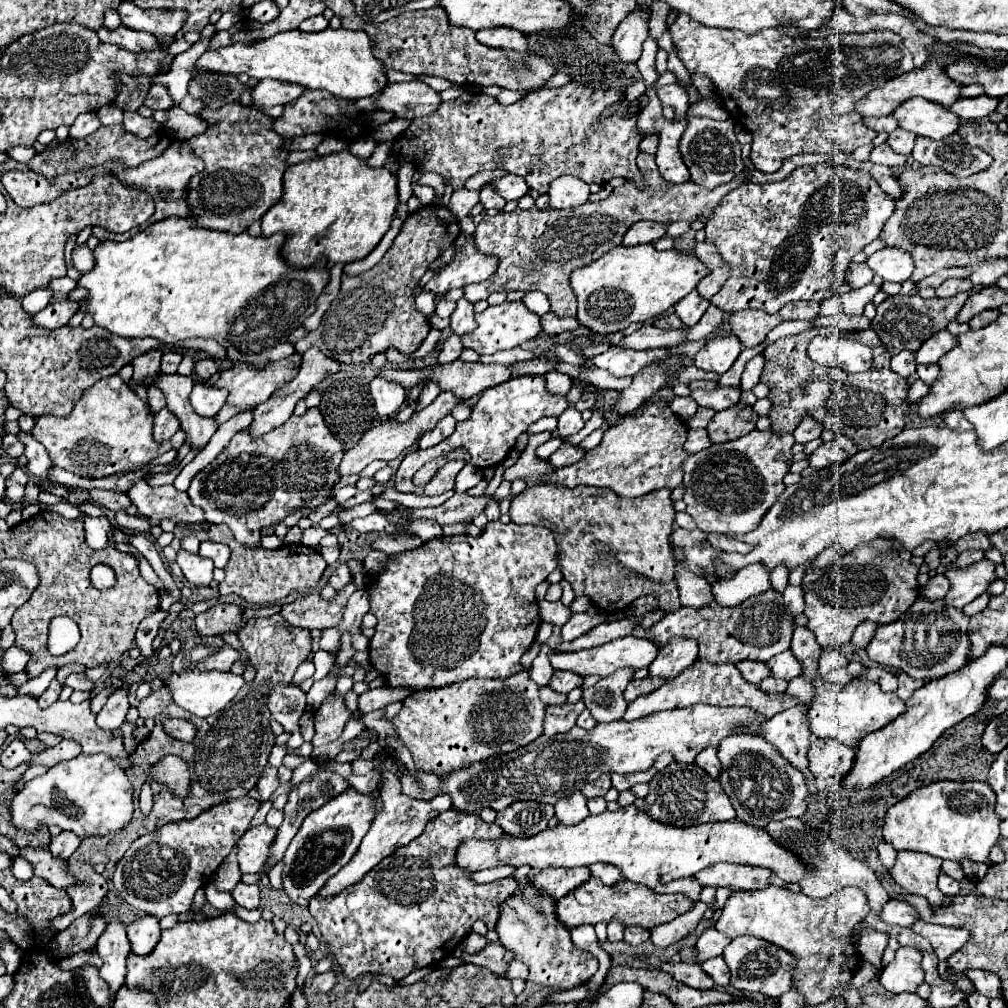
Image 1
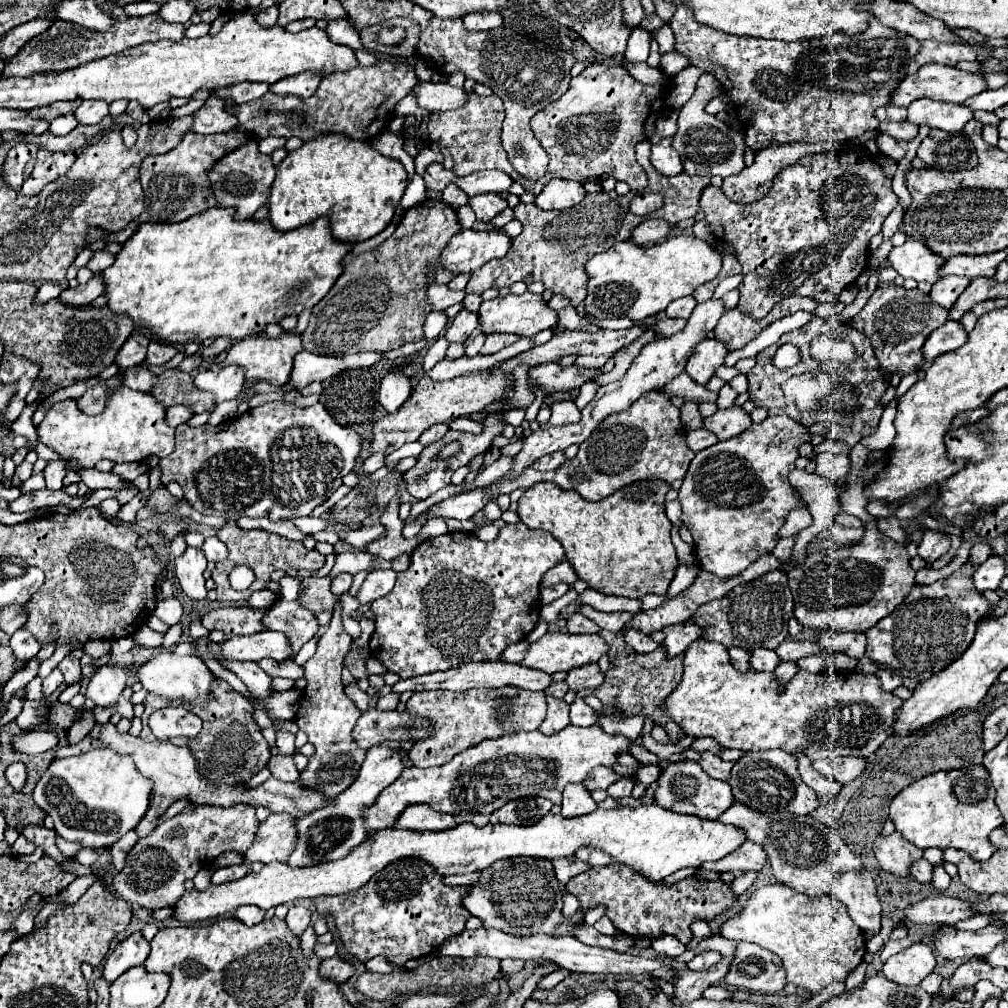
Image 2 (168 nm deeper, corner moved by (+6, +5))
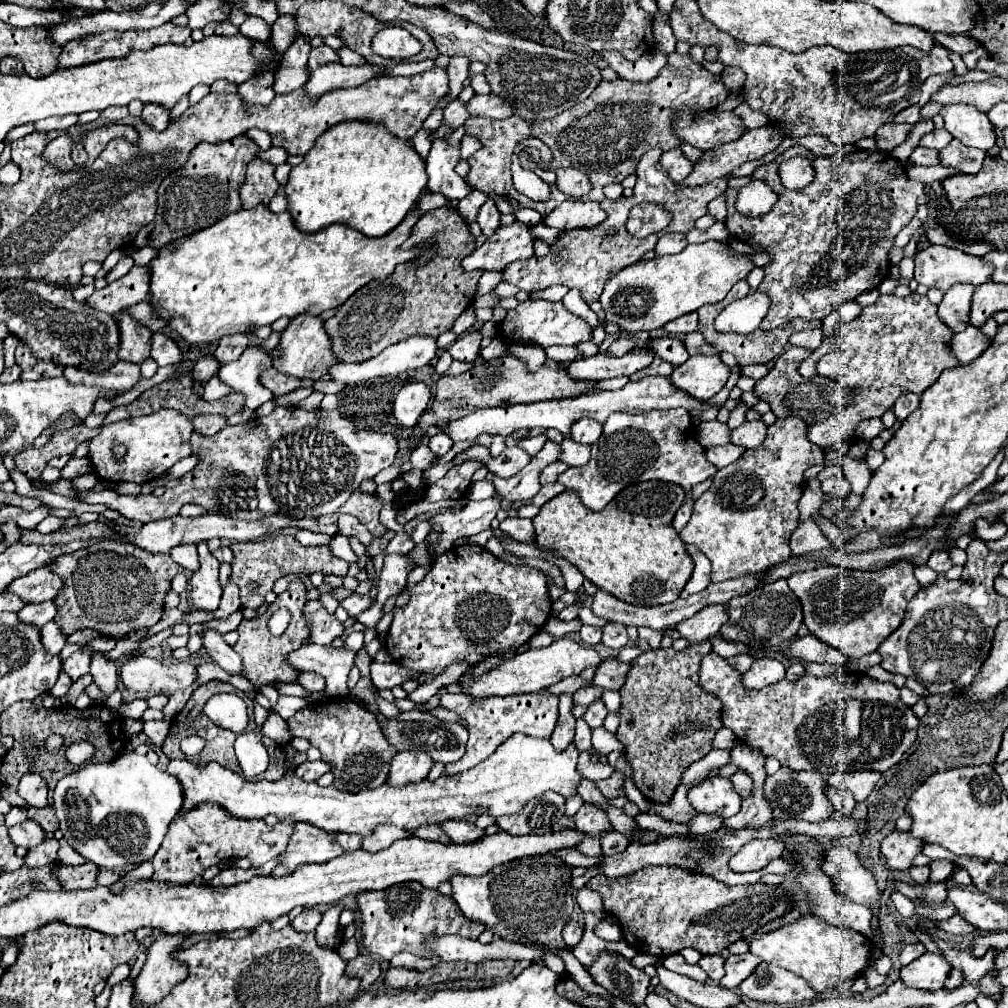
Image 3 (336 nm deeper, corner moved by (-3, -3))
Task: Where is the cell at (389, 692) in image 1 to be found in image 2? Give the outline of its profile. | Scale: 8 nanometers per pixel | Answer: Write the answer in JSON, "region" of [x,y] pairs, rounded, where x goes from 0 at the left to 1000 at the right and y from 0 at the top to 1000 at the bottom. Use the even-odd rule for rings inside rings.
{"region":[[[467,658],[467,660],[455,660],[445,666],[436,666],[436,668],[426,668],[426,670],[416,670],[416,672],[406,672],[388,682],[388,688],[400,688],[400,686],[428,686],[428,684],[445,684],[445,686],[465,686],[469,682],[499,682],[499,680],[511,680],[517,684],[525,686],[539,686],[547,678],[547,670],[539,666],[531,666],[527,662],[521,662],[517,658]]]}

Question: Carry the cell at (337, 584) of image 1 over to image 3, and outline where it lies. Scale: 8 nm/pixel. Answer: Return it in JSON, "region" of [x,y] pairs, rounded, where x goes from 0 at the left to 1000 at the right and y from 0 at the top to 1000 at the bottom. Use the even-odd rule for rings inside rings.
{"region":[[[349,588],[345,594],[337,596],[337,600],[345,606],[347,612],[355,612],[359,606],[363,606],[363,604],[369,600],[369,592],[367,592],[367,590],[355,590],[355,588]]]}

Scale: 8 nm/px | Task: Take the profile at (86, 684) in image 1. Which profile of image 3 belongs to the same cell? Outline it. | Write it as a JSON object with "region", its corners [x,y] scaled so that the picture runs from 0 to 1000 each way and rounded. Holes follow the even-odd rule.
{"region":[[[75,646],[67,654],[63,654],[63,658],[62,658],[62,664],[71,672],[71,676],[75,676],[83,668],[87,668],[87,662],[89,662],[89,648],[87,646]]]}

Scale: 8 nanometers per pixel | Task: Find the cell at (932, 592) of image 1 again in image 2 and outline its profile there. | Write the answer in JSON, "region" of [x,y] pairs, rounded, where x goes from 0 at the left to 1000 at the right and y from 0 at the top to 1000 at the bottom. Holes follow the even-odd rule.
{"region":[[[967,539],[967,541],[963,543],[963,549],[961,549],[961,553],[959,553],[959,559],[971,563],[981,551],[983,551],[983,545],[981,545],[979,539]]]}

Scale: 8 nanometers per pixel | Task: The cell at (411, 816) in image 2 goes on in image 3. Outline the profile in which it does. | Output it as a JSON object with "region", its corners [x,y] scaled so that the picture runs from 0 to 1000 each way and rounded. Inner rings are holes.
{"region":[[[460,813],[458,814],[440,814],[438,822],[444,826],[448,836],[454,836],[454,838],[472,836],[482,828],[480,822],[474,822],[468,814],[460,814]]]}

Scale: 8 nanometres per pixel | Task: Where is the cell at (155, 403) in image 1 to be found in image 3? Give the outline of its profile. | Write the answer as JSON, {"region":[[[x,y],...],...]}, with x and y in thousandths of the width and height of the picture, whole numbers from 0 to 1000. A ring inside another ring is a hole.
{"region":[[[117,358],[115,362],[111,362],[111,366],[107,366],[103,370],[87,370],[87,368],[81,368],[81,366],[75,366],[69,362],[63,366],[63,374],[67,374],[67,378],[73,378],[73,380],[99,382],[103,386],[115,386],[117,390],[123,390],[137,380],[139,362],[127,360],[127,358]]]}

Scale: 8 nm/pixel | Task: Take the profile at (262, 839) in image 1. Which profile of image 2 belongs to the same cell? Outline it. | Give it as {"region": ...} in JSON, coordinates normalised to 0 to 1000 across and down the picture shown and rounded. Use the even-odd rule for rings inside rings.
{"region":[[[269,807],[263,814],[257,816],[253,832],[241,852],[245,856],[269,856],[283,854],[293,840],[293,813],[285,807]]]}

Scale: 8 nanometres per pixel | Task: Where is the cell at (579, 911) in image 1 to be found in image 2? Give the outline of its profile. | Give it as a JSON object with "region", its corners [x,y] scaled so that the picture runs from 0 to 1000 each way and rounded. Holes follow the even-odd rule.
{"region":[[[606,854],[602,860],[586,860],[584,864],[568,870],[563,876],[563,886],[570,888],[576,894],[576,906],[598,898],[600,908],[610,916],[616,926],[626,930],[656,930],[668,928],[676,936],[684,936],[688,932],[684,918],[689,912],[707,912],[727,896],[727,886],[723,878],[715,874],[697,874],[693,870],[682,870],[666,880],[650,878],[648,874],[640,874],[640,870],[630,870],[626,862],[620,858],[610,858]]]}

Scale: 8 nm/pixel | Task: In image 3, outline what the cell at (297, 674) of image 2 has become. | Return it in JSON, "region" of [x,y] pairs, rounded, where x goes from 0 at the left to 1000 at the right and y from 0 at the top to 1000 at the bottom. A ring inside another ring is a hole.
{"region":[[[298,668],[296,678],[306,686],[321,686],[321,682],[323,682],[323,676],[313,668]]]}

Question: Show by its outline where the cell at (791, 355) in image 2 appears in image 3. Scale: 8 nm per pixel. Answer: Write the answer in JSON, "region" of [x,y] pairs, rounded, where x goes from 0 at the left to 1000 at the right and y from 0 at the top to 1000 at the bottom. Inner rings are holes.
{"region":[[[903,291],[901,295],[873,293],[867,303],[857,305],[855,311],[837,324],[837,344],[833,342],[831,353],[820,351],[813,356],[812,372],[819,376],[827,376],[831,384],[839,390],[841,402],[833,410],[817,416],[815,420],[802,422],[802,436],[815,445],[821,445],[831,438],[845,438],[853,418],[875,414],[877,408],[883,406],[895,390],[901,390],[901,388],[917,390],[933,374],[937,366],[944,366],[950,362],[950,356],[942,348],[944,334],[946,330],[933,318],[929,311],[929,303],[917,297],[917,293],[911,293],[911,291]]]}

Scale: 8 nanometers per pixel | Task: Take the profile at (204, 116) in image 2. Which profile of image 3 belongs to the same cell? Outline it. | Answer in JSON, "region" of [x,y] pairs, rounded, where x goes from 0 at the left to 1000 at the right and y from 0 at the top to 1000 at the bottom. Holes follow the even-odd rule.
{"region":[[[248,128],[244,130],[246,136],[250,136],[258,148],[268,148],[270,146],[270,138],[268,138],[268,132],[266,130],[258,130],[258,128]]]}

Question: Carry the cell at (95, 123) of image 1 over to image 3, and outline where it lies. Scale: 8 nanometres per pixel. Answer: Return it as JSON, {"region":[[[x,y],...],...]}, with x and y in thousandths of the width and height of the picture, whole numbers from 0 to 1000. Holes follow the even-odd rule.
{"region":[[[107,106],[101,110],[101,116],[107,120],[113,120],[113,122],[123,118],[125,114],[127,114],[127,106]]]}

